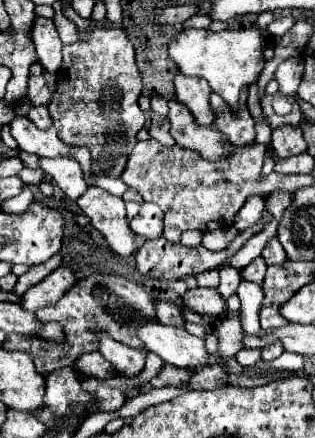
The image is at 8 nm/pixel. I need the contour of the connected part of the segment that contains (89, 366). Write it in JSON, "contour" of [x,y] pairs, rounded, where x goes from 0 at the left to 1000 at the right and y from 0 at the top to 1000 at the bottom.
{"contour":[[[286,804],[248,817],[241,836],[260,849],[279,849],[279,858],[305,858],[305,863],[343,863],[362,858],[368,863],[368,840],[362,831],[349,831],[330,813],[317,813],[317,804]]]}

